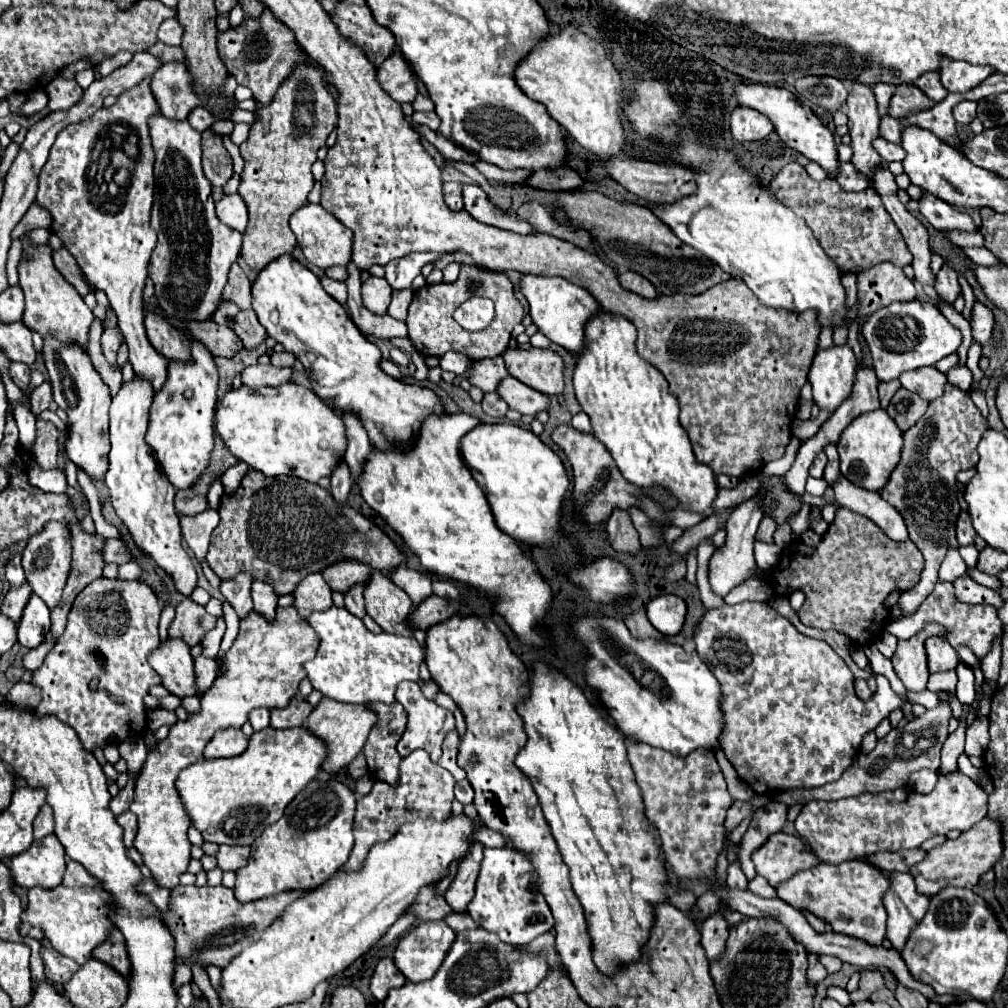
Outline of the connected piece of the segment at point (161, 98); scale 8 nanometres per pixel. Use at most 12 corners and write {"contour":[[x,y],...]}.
{"contour":[[181,62],[163,64],[151,90],[161,114],[187,120],[205,104]]}

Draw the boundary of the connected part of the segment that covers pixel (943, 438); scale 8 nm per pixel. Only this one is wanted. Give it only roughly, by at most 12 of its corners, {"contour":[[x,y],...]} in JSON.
{"contour":[[945,394],[903,432],[879,492],[925,556],[913,616],[959,546],[959,470],[975,468],[987,430],[969,394]]}

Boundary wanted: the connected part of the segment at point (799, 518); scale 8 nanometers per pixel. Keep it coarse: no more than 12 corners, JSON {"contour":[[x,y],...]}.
{"contour":[[803,504],[791,521],[792,532],[802,535],[808,530],[811,506]]}

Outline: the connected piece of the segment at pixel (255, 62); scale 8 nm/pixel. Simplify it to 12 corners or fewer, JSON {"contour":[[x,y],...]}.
{"contour":[[271,10],[221,32],[237,84],[269,104],[309,58]]}

